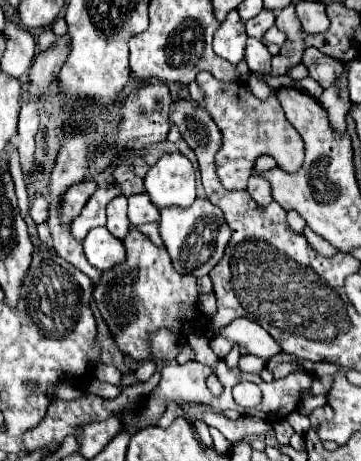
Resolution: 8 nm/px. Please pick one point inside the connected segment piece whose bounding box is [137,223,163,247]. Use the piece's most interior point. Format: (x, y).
(151, 230)

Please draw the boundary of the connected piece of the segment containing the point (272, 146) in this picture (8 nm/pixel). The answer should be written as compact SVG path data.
M209 71L197 73L197 83L205 95L201 107L211 115L223 135L221 149L215 155L215 165L225 189L245 191L253 171L253 163L261 155L271 155L279 167L291 171L297 171L303 165L303 139L287 121L275 91L265 101L261 101L255 99L249 87L241 87L241 83L231 81L219 81Z

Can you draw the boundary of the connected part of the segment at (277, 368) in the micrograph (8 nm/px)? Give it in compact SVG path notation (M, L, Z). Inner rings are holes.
M269 361L269 363L267 363L267 369L273 373L275 379L283 379L283 377L287 377L289 373L299 371L301 365L297 365L297 363L277 363L277 361Z

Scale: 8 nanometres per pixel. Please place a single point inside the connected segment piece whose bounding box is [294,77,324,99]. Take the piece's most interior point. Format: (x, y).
(308, 85)

